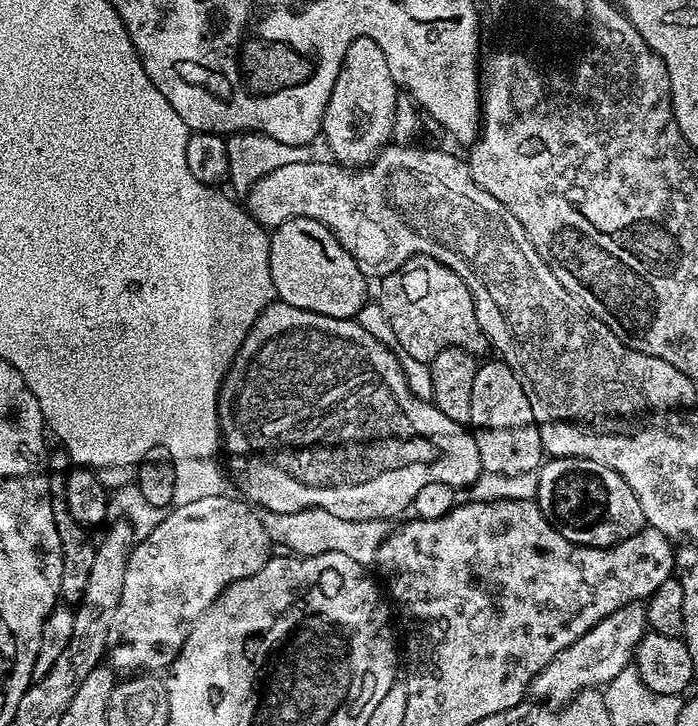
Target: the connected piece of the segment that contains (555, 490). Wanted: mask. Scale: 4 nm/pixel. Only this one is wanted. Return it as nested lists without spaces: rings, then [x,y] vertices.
[[[577,456],[548,458],[536,478],[536,503],[570,542],[587,548],[610,548],[646,527],[642,506],[626,478],[602,462]]]

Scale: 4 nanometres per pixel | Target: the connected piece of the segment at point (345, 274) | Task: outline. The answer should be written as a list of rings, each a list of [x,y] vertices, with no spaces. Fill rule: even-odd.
[[[299,216],[279,224],[270,236],[268,265],[276,300],[281,304],[351,320],[359,317],[364,305],[369,303],[369,277],[362,274],[358,262],[354,262],[336,235],[320,220]]]

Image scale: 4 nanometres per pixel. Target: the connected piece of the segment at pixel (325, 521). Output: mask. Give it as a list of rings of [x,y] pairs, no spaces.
[[[307,508],[297,512],[274,512],[263,517],[264,526],[268,529],[268,539],[273,545],[281,544],[281,549],[301,556],[317,556],[327,552],[341,552],[346,558],[354,558],[354,562],[365,566],[375,565],[376,555],[384,539],[388,537],[390,524],[387,520],[347,520],[338,518],[321,508]]]

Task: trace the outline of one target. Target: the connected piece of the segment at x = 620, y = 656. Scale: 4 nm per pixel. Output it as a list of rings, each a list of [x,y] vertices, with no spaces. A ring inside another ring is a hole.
[[[643,603],[627,604],[614,614],[602,618],[598,626],[586,630],[578,642],[570,642],[562,654],[558,654],[532,680],[531,695],[540,702],[551,702],[563,706],[573,700],[582,690],[587,688],[599,689],[608,685],[611,680],[618,678],[624,668],[633,663],[636,647],[644,633],[649,631],[648,609]]]

